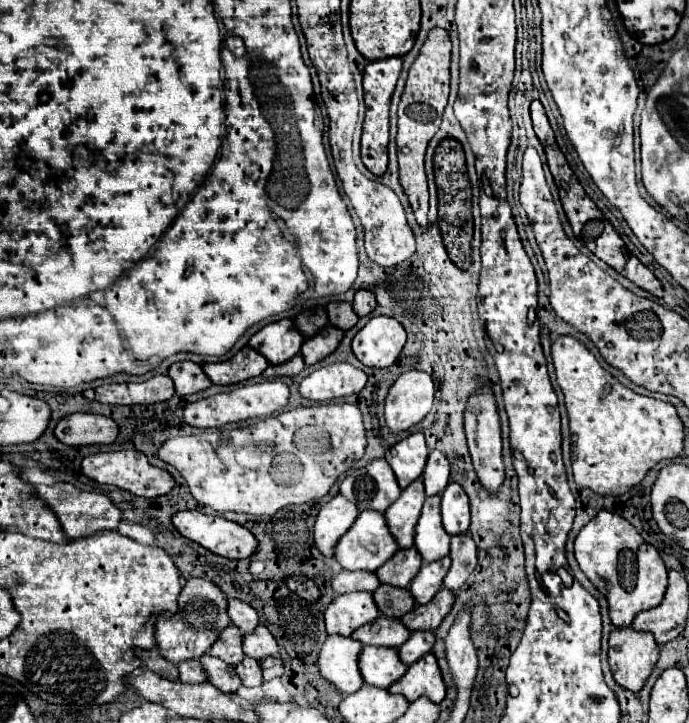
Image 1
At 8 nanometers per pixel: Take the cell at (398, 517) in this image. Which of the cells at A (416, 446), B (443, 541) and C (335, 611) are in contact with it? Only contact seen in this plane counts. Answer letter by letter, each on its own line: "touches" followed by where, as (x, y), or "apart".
A: touches (410, 483)
B: touches (417, 521)
C: apart

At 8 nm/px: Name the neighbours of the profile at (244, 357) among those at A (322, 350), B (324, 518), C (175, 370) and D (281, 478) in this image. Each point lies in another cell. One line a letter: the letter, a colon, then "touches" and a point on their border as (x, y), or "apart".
A: apart
B: apart
C: touches (206, 374)
D: apart

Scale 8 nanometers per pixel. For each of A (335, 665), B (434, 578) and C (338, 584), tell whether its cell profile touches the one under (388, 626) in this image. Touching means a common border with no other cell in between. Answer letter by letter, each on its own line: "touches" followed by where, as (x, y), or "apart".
A: touches (356, 640)
B: apart
C: apart

